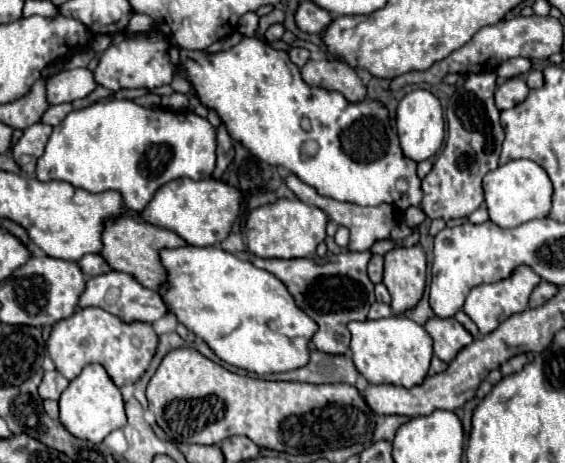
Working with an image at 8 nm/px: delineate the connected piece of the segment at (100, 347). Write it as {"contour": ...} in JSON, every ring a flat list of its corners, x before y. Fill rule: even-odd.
{"contour":[[80,308,70,318,56,322,48,338,48,354,66,380,74,380,86,364,98,362,106,368,108,376,118,388,136,382,146,372,156,346,158,336,152,324,122,322,118,316,102,308]]}

